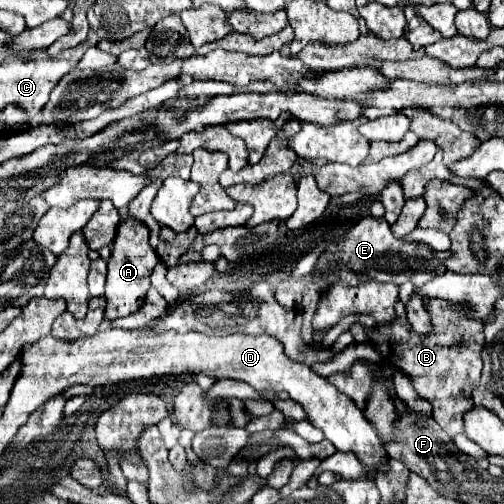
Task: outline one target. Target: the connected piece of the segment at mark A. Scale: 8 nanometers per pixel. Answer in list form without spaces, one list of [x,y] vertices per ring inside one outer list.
[[[124,217],[120,221],[116,239],[112,243],[112,255],[108,259],[108,279],[106,279],[106,319],[116,319],[116,317],[126,317],[134,313],[142,301],[144,295],[150,287],[150,273],[154,265],[158,263],[156,251],[148,243],[150,231],[144,223],[140,223],[134,217]]]

